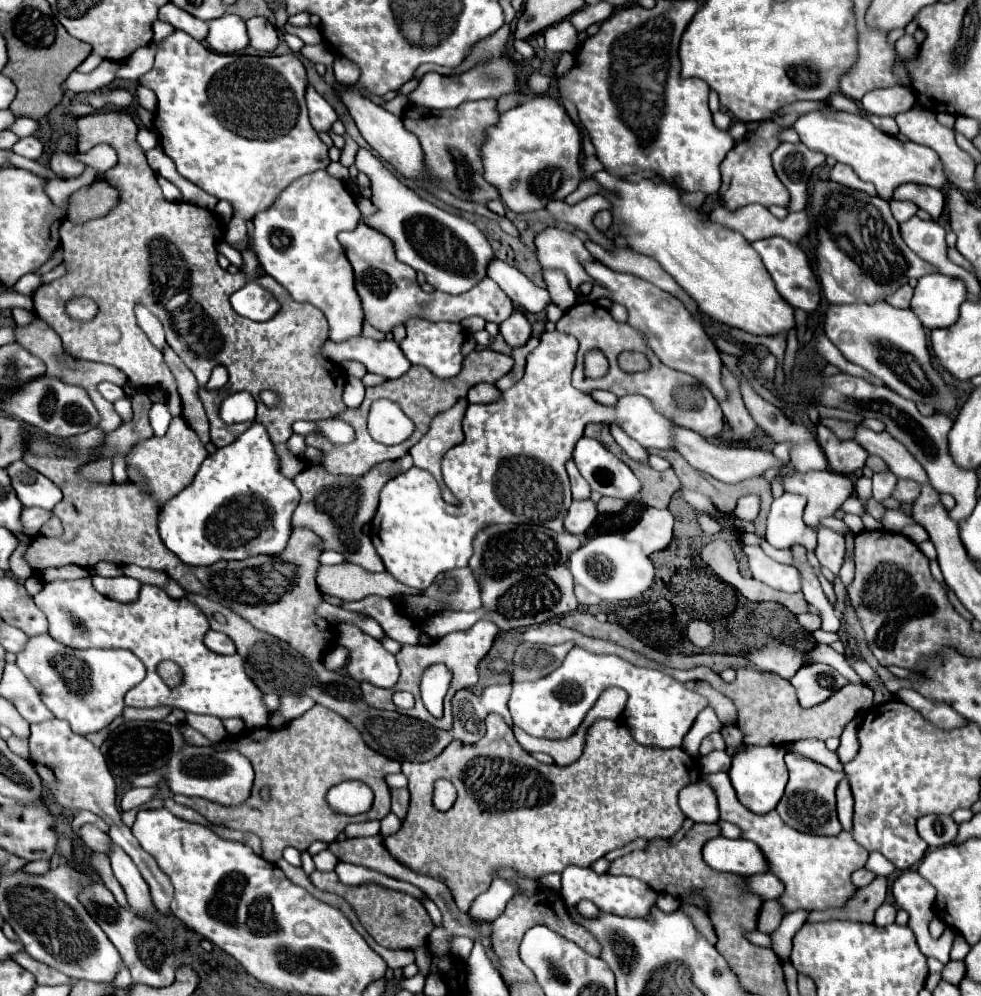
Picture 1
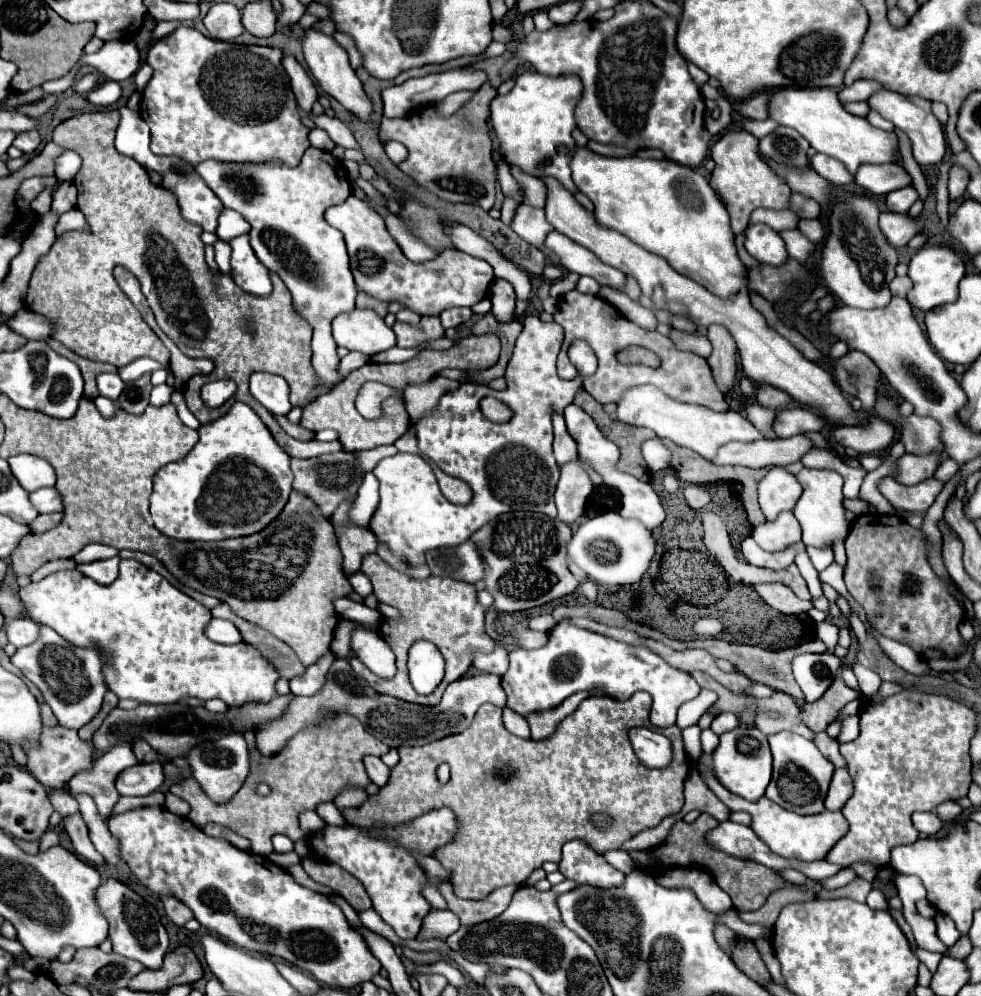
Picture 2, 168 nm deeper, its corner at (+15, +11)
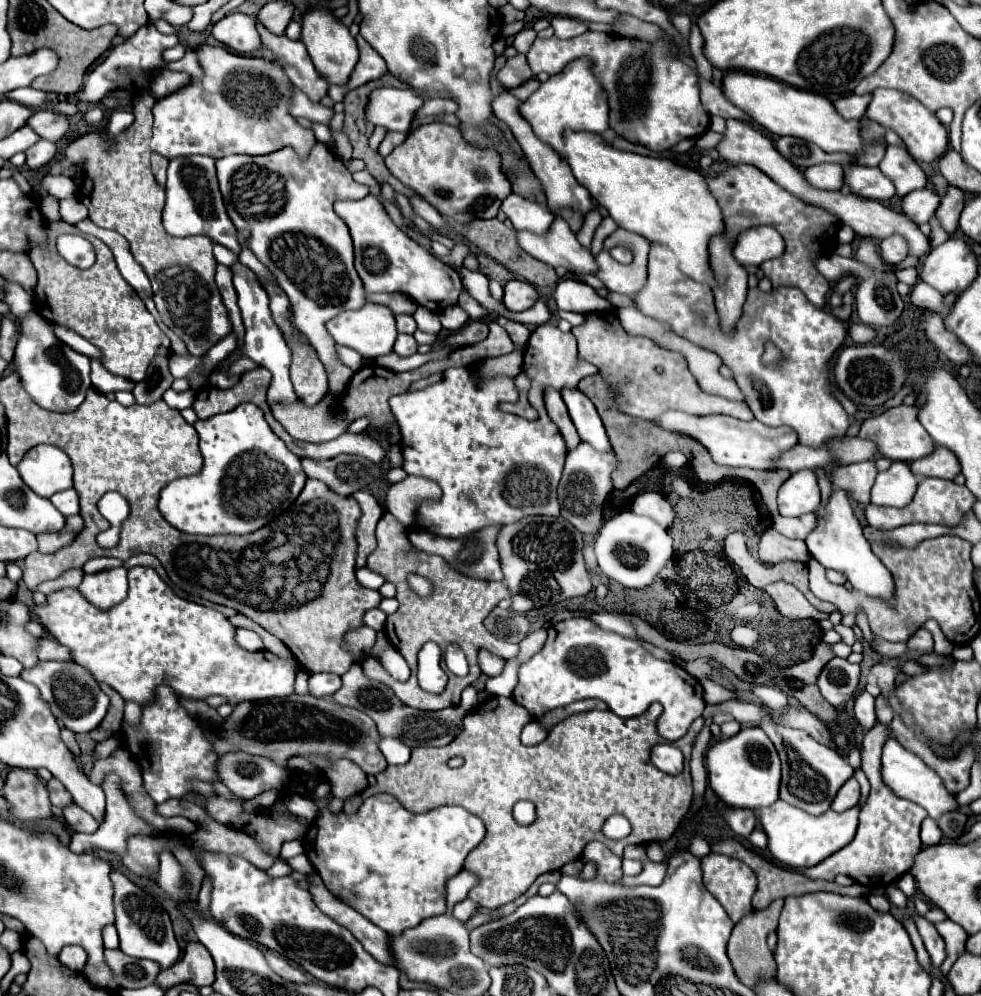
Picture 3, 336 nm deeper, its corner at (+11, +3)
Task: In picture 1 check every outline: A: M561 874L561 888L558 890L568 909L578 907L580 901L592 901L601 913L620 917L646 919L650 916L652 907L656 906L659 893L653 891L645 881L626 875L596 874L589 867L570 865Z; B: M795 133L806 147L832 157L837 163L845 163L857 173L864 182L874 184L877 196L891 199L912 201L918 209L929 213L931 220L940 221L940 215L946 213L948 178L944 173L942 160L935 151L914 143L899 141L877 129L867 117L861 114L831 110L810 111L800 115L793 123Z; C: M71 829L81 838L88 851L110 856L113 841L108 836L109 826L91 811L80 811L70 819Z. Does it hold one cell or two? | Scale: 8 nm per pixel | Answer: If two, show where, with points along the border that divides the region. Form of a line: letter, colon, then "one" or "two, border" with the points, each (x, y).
A: one
B: two, border (943, 191), (929, 185), (908, 182), (900, 184), (894, 190), (893, 197)
C: two, border (106, 833), (95, 824), (86, 823), (78, 831), (79, 835)

